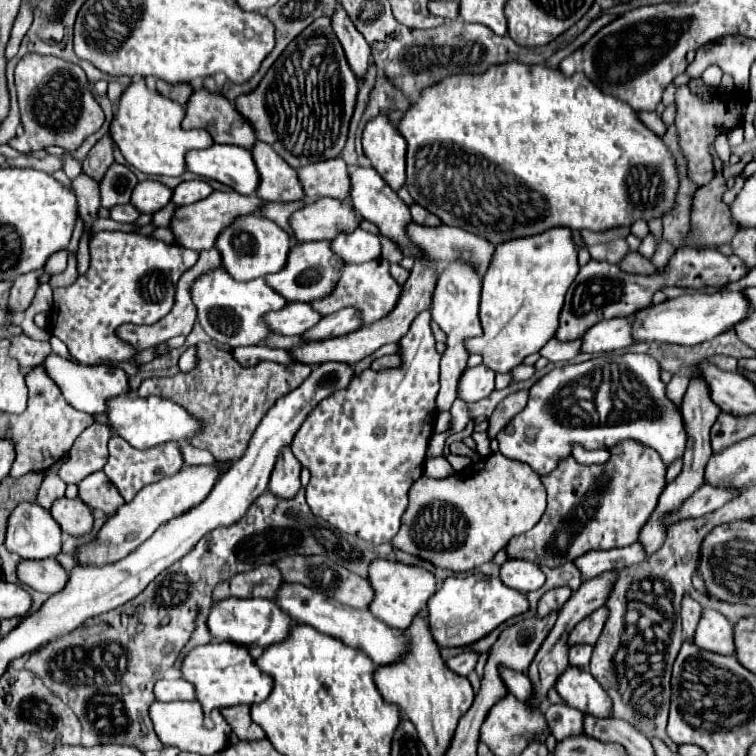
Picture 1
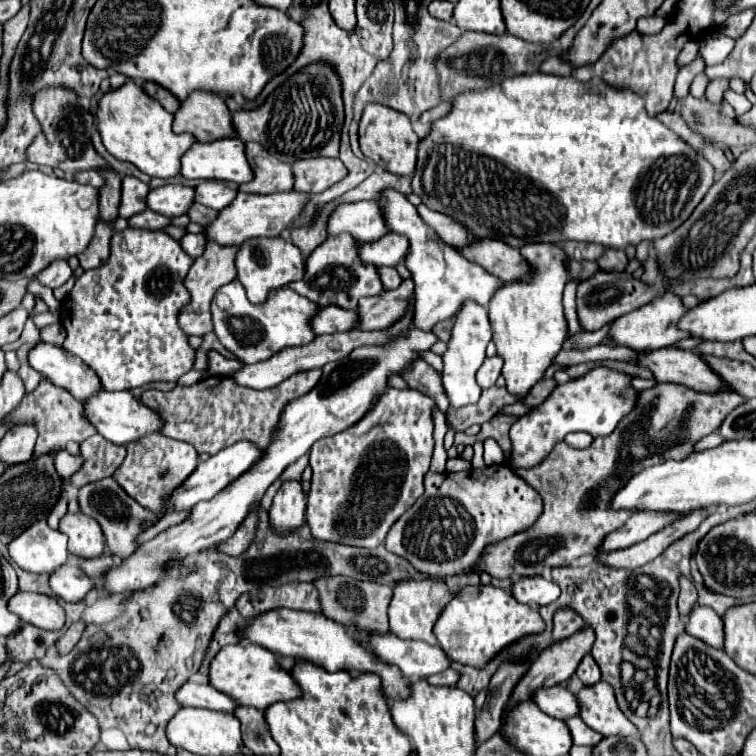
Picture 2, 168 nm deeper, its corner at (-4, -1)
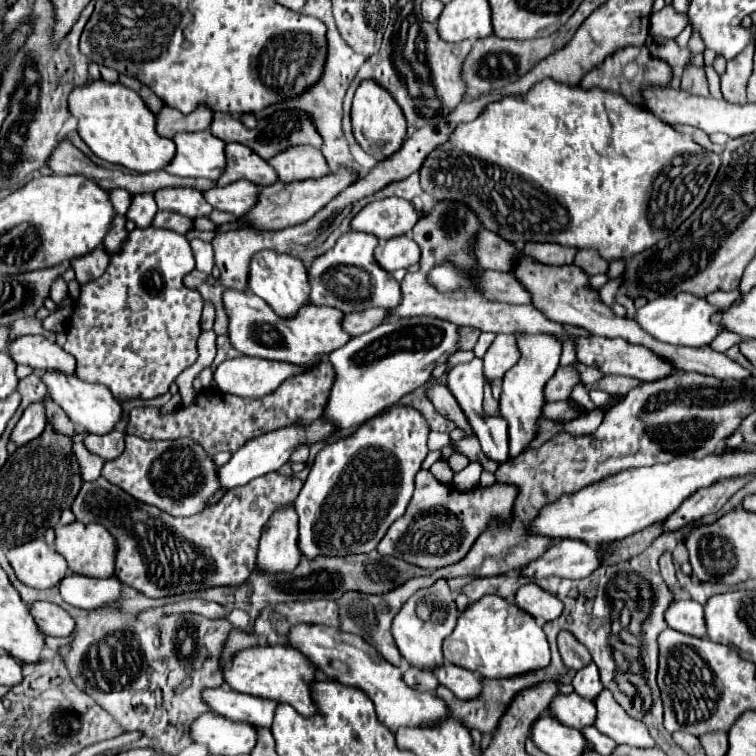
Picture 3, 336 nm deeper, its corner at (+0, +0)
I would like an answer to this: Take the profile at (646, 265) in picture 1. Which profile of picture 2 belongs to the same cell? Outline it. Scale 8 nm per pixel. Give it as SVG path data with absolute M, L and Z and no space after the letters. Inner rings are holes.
M605 249L605 253L597 259L597 265L601 271L623 271L627 267L625 251L621 249Z

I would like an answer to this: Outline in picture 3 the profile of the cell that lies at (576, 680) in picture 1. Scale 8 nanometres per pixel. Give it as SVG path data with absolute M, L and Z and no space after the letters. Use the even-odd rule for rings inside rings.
M603 690L597 696L595 708L597 708L595 728L599 732L603 732L605 736L613 738L617 744L629 744L629 746L637 746L637 748L655 746L645 724L627 716L627 712L615 702L615 698L609 690Z

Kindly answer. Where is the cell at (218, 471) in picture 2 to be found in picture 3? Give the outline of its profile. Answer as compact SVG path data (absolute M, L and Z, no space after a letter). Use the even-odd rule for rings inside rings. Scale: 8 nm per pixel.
M315 420L311 422L309 428L297 428L297 426L289 426L289 428L281 428L281 430L275 430L275 432L267 432L267 434L261 434L261 436L255 436L251 440L247 440L237 452L233 452L231 460L225 464L225 466L219 466L217 468L217 480L219 480L219 488L221 490L229 490L229 488L237 488L237 486L243 486L247 482L251 482L253 478L257 476L263 476L263 474L269 474L269 472L277 472L283 464L287 464L293 448L301 442L305 444L313 444L325 436L329 436L331 432L335 430L335 426L331 424L325 424L321 420Z

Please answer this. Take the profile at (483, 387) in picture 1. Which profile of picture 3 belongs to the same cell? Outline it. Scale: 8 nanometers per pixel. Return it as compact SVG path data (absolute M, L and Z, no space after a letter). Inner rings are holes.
M497 334L483 358L483 374L487 380L501 380L505 372L517 362L519 350L511 334Z

